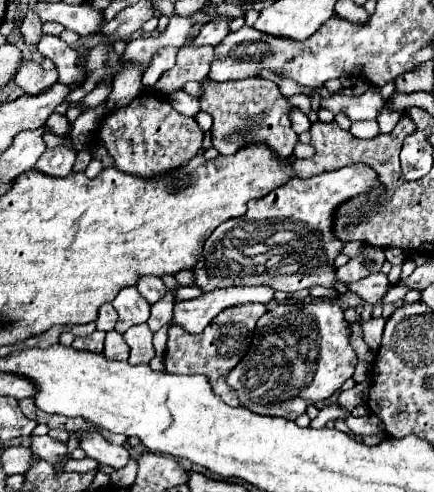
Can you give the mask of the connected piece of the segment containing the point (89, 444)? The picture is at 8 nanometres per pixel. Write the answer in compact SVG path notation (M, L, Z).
M87 433L81 437L81 449L87 457L113 469L123 469L129 461L129 451L123 445L111 445L99 433Z

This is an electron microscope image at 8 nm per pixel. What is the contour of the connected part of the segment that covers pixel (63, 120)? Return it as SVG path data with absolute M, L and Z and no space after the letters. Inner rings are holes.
M53 113L49 119L47 119L47 125L49 129L53 131L53 135L65 135L67 133L67 127L69 127L69 121L63 113Z

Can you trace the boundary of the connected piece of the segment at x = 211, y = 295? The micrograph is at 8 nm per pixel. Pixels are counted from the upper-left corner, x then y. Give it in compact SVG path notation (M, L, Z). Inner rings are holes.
M229 287L203 293L189 301L175 303L171 323L183 325L189 333L201 333L221 311L243 305L243 303L263 303L267 305L275 297L273 287Z

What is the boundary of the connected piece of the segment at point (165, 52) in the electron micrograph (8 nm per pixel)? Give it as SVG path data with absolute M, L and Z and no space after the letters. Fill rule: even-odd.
M163 47L161 51L157 51L157 55L153 55L149 63L149 69L143 75L143 85L153 87L159 81L159 77L175 65L175 57L177 57L177 47Z

